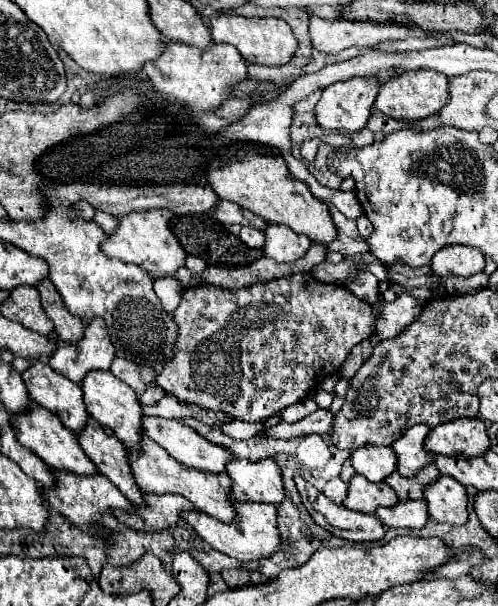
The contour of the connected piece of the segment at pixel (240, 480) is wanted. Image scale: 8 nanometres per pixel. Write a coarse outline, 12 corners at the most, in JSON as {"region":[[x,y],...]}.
{"region":[[229,460],[231,498],[279,504],[281,470],[261,462]]}

